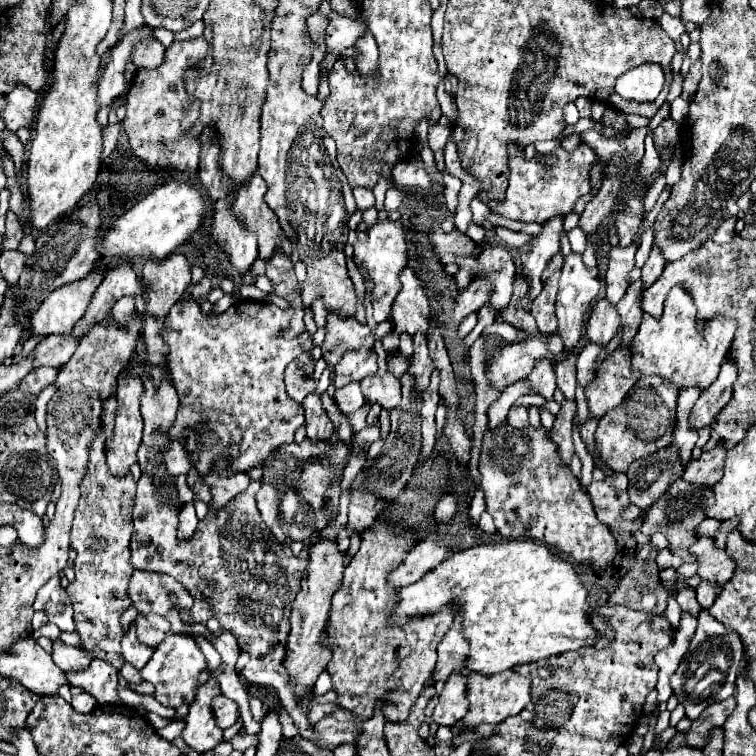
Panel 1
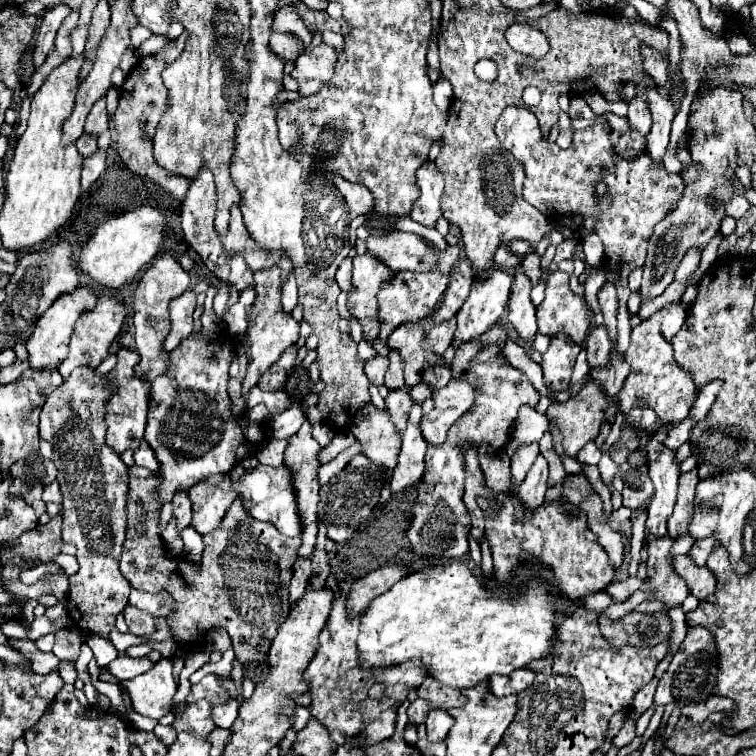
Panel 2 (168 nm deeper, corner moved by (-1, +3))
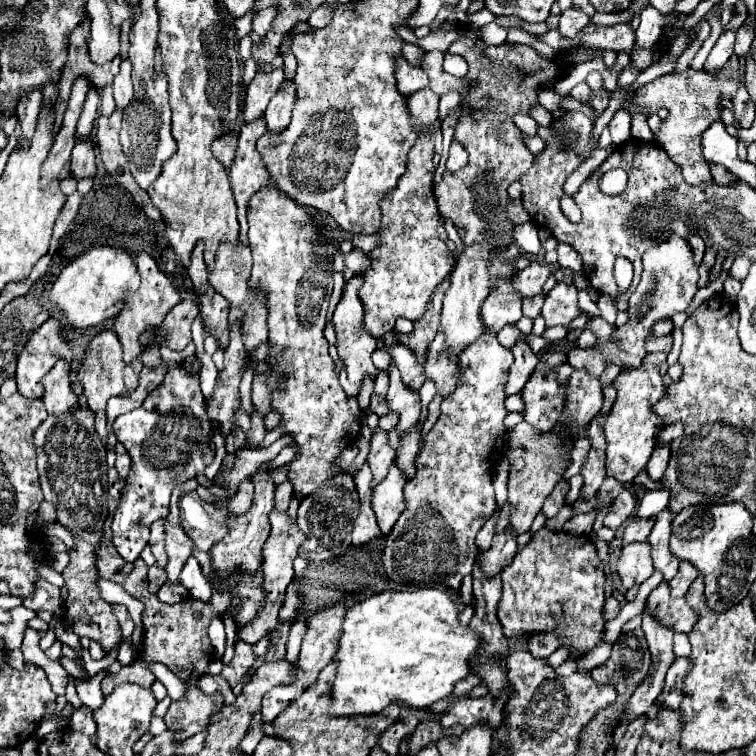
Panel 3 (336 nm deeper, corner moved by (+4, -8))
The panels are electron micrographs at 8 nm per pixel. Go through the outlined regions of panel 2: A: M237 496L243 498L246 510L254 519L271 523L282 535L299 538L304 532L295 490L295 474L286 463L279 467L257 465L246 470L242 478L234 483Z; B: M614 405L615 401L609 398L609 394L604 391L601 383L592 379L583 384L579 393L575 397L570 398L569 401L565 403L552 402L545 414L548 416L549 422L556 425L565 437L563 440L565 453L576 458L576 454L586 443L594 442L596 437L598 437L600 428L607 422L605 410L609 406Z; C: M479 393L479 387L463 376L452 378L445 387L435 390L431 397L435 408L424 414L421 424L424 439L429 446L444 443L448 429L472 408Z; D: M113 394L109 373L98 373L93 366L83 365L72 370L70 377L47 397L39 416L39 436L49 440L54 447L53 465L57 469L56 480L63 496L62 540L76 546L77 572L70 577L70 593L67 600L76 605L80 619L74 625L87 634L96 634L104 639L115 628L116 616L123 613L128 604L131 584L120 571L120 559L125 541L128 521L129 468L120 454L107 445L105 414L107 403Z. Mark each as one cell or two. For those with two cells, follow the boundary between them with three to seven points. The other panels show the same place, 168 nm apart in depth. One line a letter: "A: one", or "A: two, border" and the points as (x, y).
A: one
B: one
C: one
D: one

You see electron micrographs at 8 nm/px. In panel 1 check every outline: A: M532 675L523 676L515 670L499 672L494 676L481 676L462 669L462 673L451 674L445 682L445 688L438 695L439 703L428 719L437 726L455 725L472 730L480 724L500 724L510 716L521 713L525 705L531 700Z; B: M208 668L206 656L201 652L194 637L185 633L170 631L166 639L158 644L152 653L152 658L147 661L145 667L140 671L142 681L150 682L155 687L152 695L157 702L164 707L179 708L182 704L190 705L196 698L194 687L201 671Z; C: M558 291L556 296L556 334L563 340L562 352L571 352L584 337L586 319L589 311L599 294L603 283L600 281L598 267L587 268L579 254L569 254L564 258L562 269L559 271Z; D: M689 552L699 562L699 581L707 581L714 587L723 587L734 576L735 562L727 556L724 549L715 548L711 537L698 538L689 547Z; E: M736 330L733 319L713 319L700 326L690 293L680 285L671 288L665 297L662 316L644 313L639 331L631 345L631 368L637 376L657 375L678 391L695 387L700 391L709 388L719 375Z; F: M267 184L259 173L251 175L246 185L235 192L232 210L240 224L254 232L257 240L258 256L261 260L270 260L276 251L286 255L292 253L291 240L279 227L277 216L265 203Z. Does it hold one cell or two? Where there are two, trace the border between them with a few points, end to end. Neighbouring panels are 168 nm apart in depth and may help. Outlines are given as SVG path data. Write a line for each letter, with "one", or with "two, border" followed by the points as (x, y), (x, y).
A: two, border (470, 673), (466, 677), (465, 683), (465, 696), (468, 701), (468, 707), (459, 723)
B: one
C: one
D: one
E: one
F: one

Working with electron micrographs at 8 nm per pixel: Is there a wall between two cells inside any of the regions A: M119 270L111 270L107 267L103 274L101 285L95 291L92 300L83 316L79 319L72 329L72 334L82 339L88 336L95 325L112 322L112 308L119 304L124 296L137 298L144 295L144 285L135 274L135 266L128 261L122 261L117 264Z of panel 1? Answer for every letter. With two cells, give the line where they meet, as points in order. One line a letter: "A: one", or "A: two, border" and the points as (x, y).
A: one

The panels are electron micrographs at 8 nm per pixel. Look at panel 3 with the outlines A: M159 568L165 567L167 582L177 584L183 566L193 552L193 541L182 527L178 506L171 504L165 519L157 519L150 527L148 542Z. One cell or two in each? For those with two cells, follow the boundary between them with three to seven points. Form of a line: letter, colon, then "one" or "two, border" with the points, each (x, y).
A: two, border (164, 519), (164, 551), (167, 561), (163, 566)

